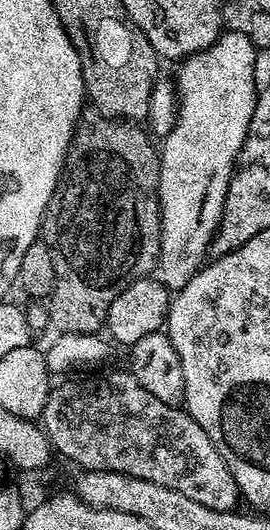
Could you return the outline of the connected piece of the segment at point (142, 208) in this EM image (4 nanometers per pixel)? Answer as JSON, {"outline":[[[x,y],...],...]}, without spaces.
{"outline":[[[104,116],[96,120],[98,122],[82,121],[73,131],[61,180],[41,221],[40,237],[51,252],[51,260],[55,260],[57,277],[47,299],[49,318],[58,326],[58,331],[66,334],[96,335],[106,325],[115,296],[138,278],[152,275],[157,257],[161,255],[161,208],[157,201],[161,164],[158,147],[149,143],[150,135],[137,127],[140,125]]]}

